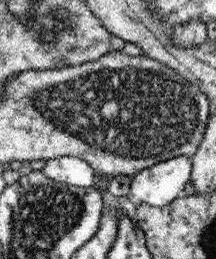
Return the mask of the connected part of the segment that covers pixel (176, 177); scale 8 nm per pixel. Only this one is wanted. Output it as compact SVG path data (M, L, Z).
M182 154L141 170L131 178L131 193L146 205L166 206L183 195L186 184L191 181L191 164L191 157Z

